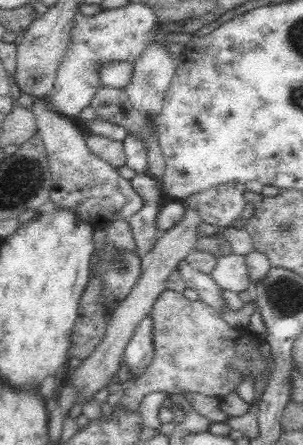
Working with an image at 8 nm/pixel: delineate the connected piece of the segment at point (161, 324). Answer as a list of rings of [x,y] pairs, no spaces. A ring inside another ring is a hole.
[[[166,287],[153,303],[151,323],[154,326],[152,362],[138,380],[122,383],[123,397],[118,403],[119,409],[137,412],[144,397],[153,392],[165,392],[169,396],[200,393],[221,400],[237,392],[244,374],[255,381],[264,371],[271,375],[274,370],[274,358],[265,359],[258,351],[261,342],[258,337],[242,331],[240,337],[232,339],[232,327],[200,299],[189,300],[183,293]]]

